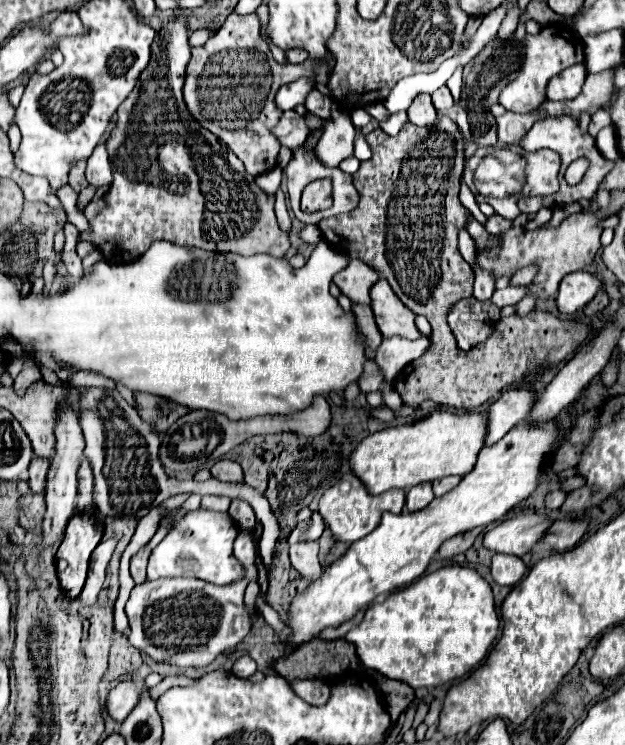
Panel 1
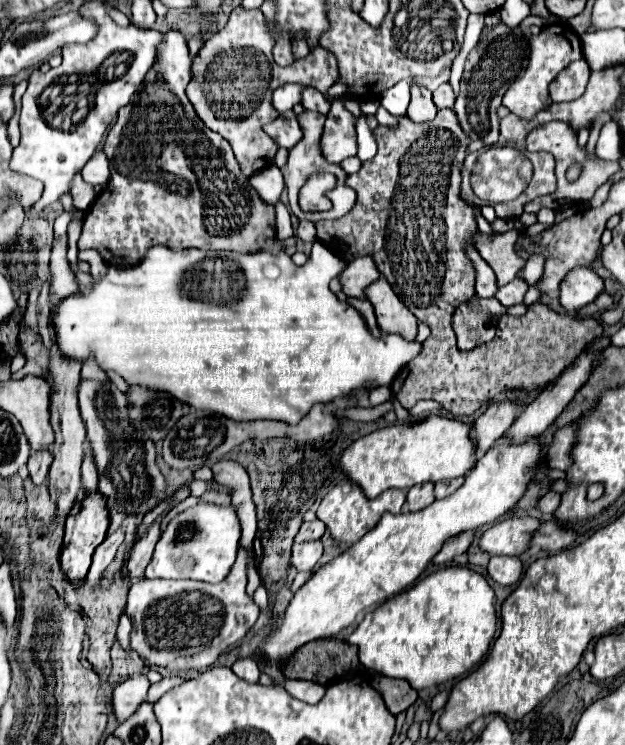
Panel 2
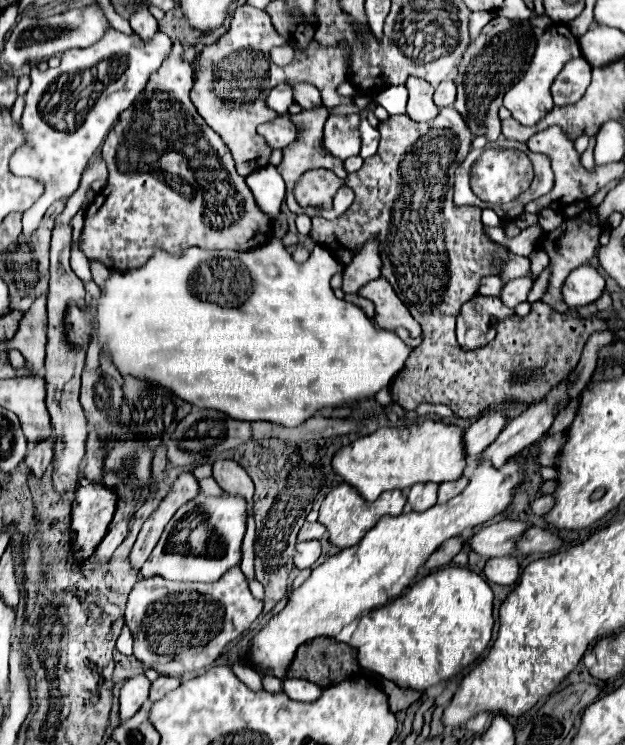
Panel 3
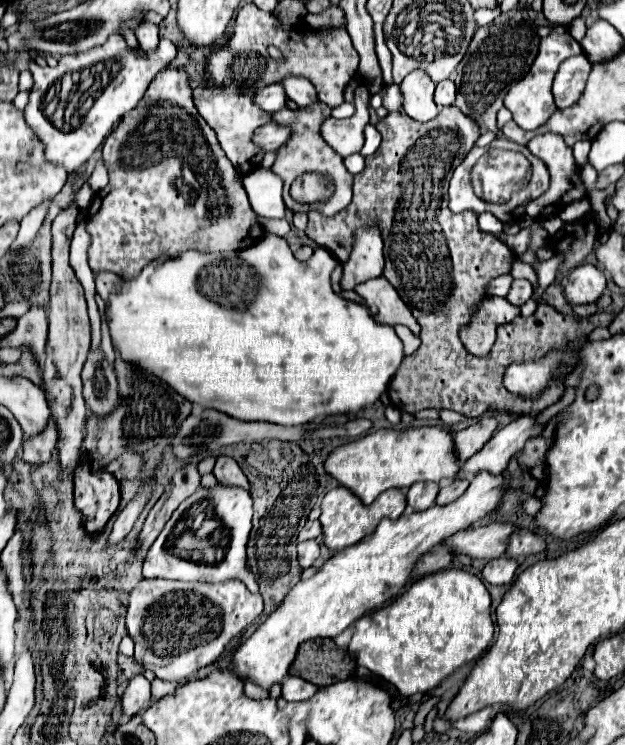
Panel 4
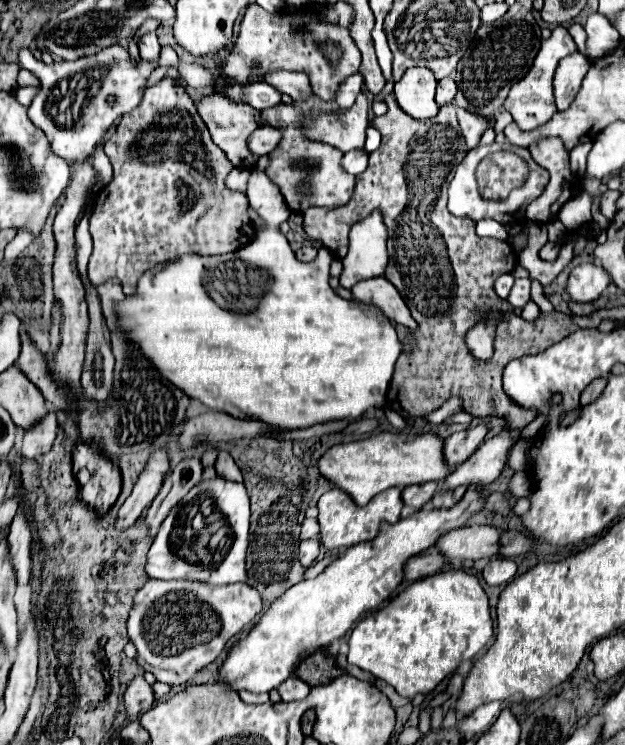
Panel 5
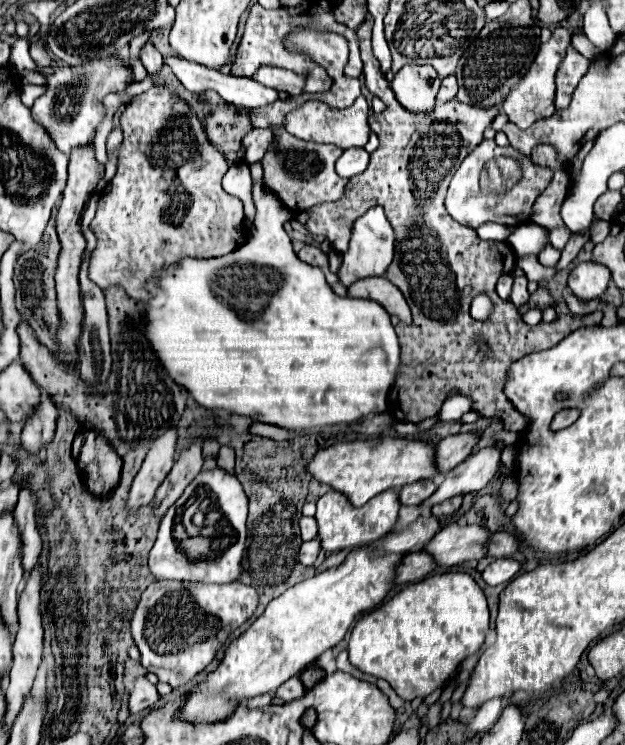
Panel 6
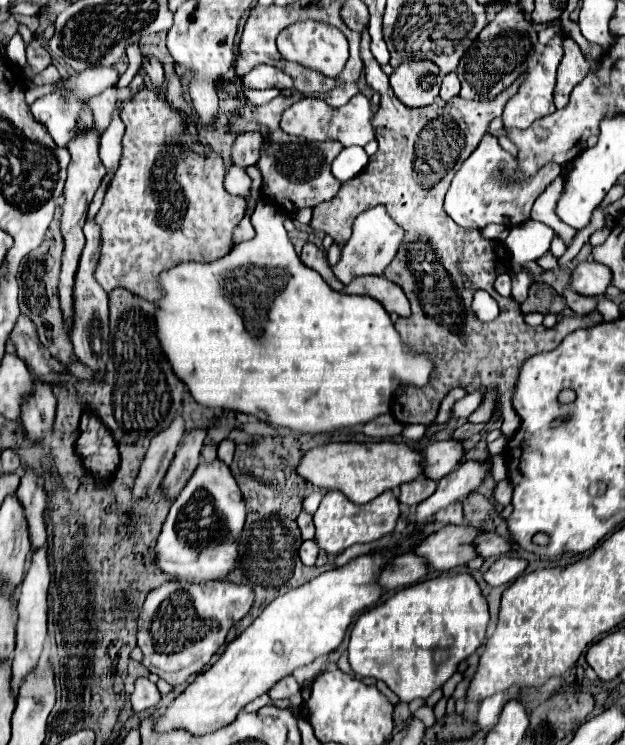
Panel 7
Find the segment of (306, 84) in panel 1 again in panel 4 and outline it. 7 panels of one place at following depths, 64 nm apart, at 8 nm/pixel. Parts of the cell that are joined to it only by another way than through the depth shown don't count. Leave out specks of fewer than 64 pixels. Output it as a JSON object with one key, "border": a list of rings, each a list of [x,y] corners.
{"border":[[[272,84],[268,88],[264,88],[262,92],[258,92],[254,96],[254,102],[262,108],[262,110],[268,110],[268,112],[276,112],[276,110],[282,110],[286,108],[286,92],[284,92],[284,86],[282,84]]]}

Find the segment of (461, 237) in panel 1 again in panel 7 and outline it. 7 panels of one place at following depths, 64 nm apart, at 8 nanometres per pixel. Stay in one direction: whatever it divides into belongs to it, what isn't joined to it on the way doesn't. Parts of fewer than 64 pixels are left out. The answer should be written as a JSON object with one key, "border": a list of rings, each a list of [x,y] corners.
{"border":[[[500,274],[498,278],[496,278],[496,282],[494,282],[494,288],[498,290],[498,294],[502,294],[502,296],[510,296],[510,288],[512,288],[512,278],[508,276],[508,274]]]}

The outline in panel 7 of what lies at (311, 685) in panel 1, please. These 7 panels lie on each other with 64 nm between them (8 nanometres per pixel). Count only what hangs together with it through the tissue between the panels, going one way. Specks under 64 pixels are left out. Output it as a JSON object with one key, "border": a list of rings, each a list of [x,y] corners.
{"border":[[[288,676],[288,678],[284,678],[278,686],[274,686],[268,694],[270,694],[270,698],[272,698],[272,700],[292,698],[292,696],[300,694],[300,684],[294,680],[294,676]]]}

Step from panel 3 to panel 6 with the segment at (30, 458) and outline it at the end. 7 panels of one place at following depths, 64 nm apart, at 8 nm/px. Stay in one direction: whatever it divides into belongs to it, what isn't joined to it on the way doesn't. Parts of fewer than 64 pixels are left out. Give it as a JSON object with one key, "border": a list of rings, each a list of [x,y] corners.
{"border":[[[42,396],[40,406],[34,410],[34,414],[24,424],[22,448],[26,452],[36,454],[52,442],[54,432],[56,432],[56,416],[58,416],[58,410],[50,402],[50,396]]]}

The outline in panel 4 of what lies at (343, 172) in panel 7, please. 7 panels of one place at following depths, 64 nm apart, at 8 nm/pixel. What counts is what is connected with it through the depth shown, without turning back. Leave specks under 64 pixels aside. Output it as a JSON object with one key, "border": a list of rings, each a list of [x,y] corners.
{"border":[[[352,154],[350,158],[344,158],[344,164],[346,164],[346,168],[348,168],[350,174],[358,174],[358,172],[364,170],[364,156]]]}

